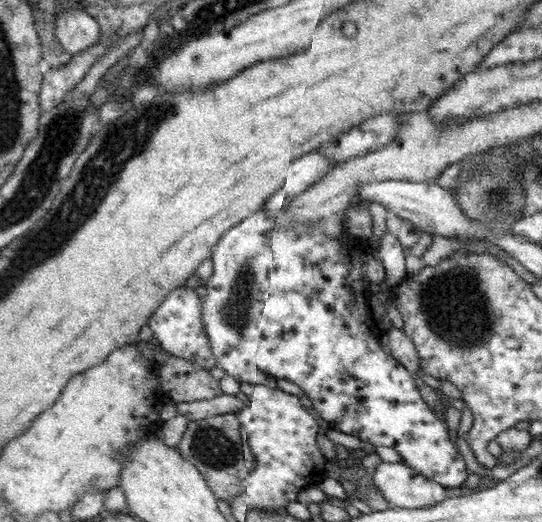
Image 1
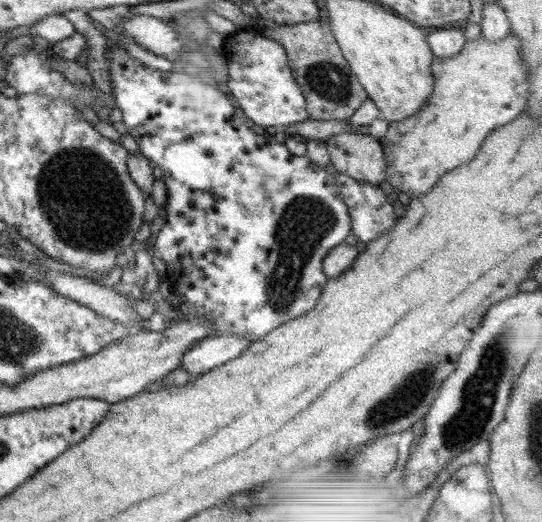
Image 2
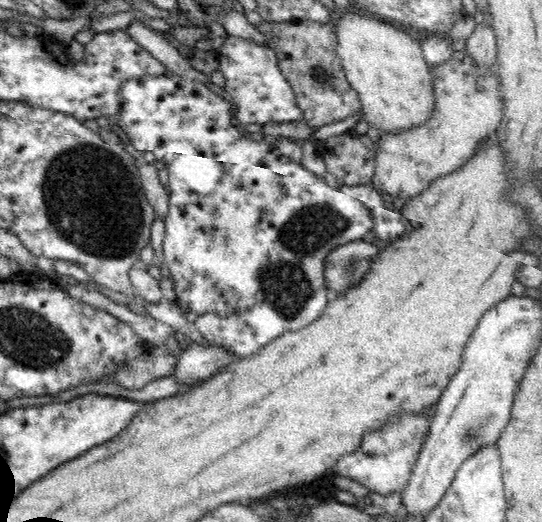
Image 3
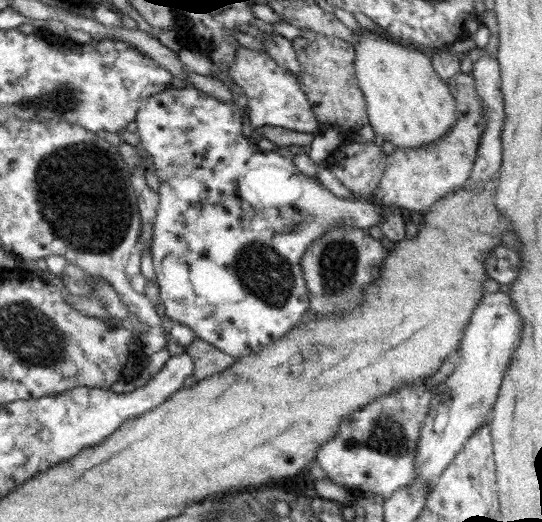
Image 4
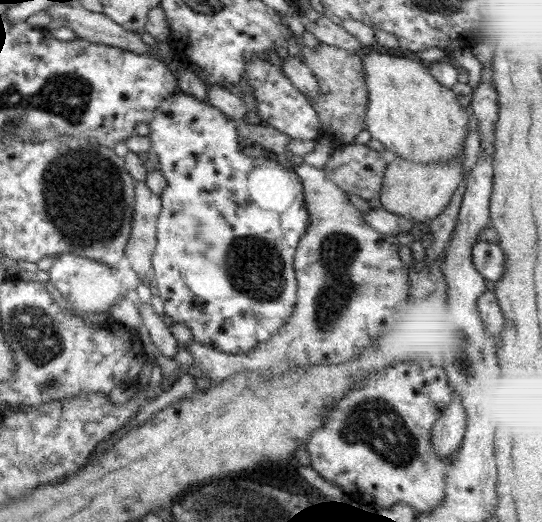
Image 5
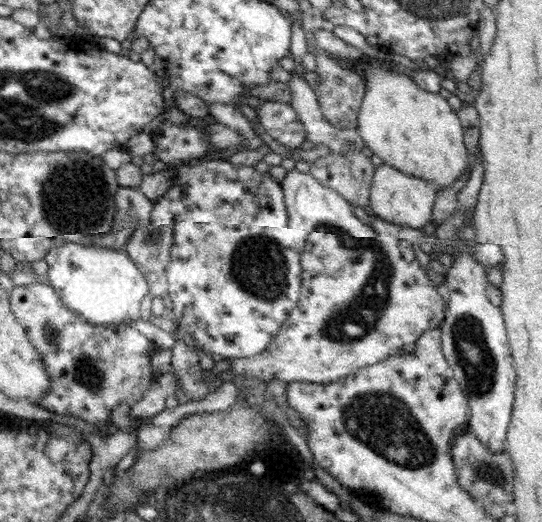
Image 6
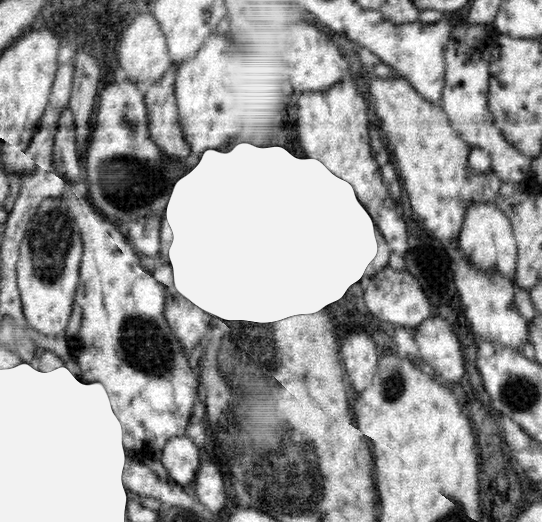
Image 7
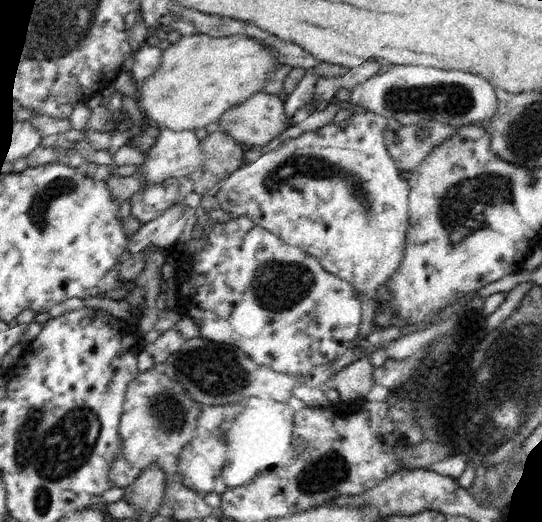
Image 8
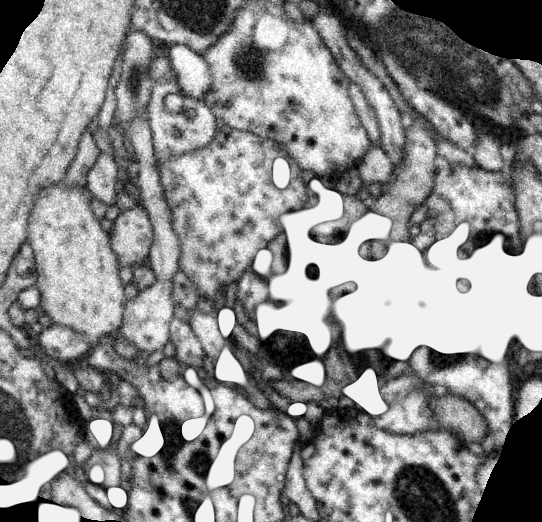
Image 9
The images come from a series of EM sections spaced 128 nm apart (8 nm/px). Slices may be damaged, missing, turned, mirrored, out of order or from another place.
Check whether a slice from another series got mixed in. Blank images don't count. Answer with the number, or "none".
7

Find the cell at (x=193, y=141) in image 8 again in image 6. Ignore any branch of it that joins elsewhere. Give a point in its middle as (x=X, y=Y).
(x=319, y=131)

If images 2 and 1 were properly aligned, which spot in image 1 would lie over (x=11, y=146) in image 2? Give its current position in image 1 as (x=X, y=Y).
(x=533, y=364)

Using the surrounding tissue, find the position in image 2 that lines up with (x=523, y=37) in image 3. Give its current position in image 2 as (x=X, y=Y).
(x=532, y=40)

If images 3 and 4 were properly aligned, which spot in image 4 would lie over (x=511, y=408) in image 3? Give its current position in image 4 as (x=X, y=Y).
(x=502, y=405)

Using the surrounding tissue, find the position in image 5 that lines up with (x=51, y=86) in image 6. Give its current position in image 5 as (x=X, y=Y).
(x=63, y=86)

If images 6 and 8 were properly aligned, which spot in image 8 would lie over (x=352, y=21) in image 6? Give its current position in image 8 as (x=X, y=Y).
(x=63, y=105)

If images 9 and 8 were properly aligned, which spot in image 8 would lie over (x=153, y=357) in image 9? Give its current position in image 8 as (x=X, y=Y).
(x=150, y=165)

